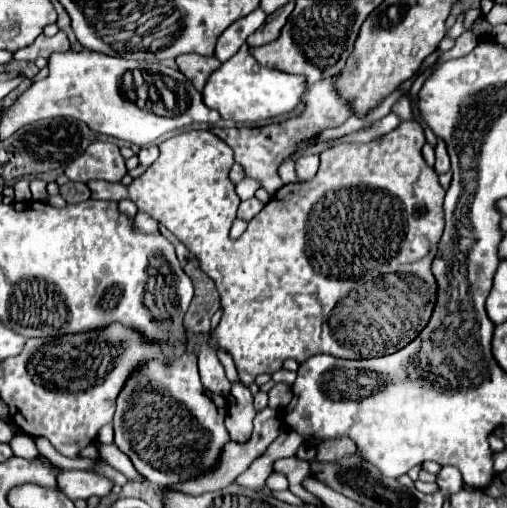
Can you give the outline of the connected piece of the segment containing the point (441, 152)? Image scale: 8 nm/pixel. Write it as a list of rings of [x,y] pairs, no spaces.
[[[439,140],[437,148],[435,148],[435,154],[437,154],[437,162],[435,162],[435,172],[437,174],[443,174],[449,170],[449,156],[447,156],[447,150],[445,150],[445,144]]]

